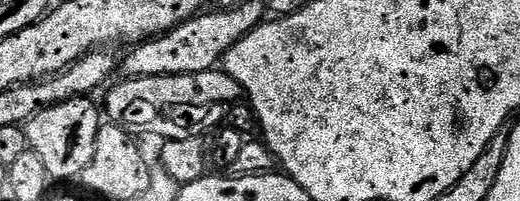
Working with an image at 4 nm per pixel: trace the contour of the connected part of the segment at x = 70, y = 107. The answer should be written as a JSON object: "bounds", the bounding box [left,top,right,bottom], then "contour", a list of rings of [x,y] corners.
{"bounds":[24,96,104,181],"contour":[[[77,96],[42,108],[26,121],[24,127],[30,151],[40,154],[40,159],[44,161],[44,170],[48,170],[51,181],[81,177],[83,170],[92,162],[92,154],[96,154],[96,134],[104,123],[99,105],[97,108],[92,101],[93,99],[85,96]]]}

